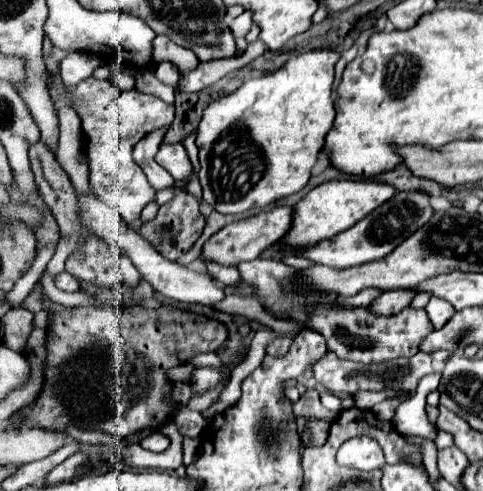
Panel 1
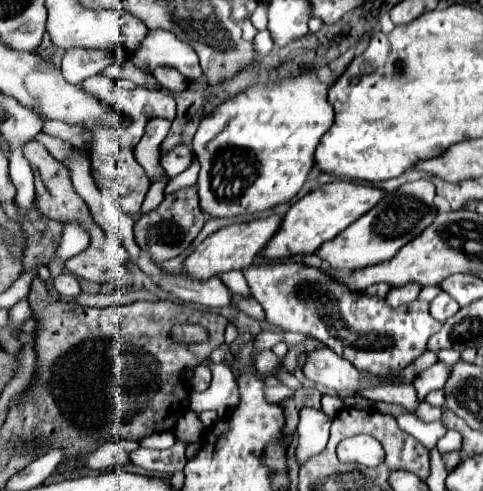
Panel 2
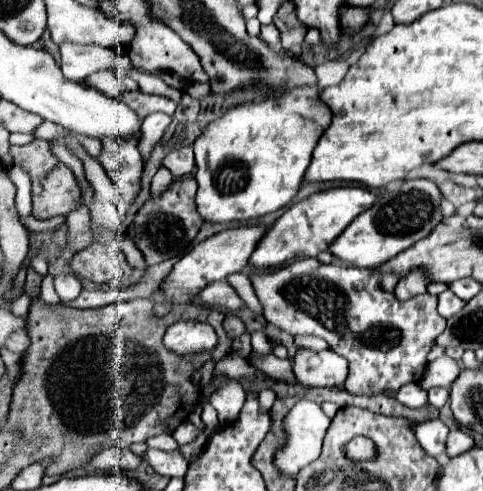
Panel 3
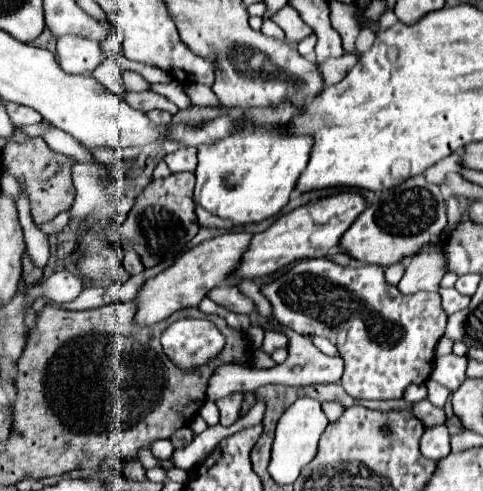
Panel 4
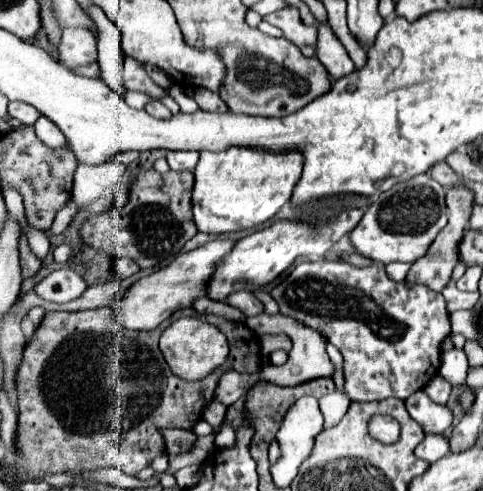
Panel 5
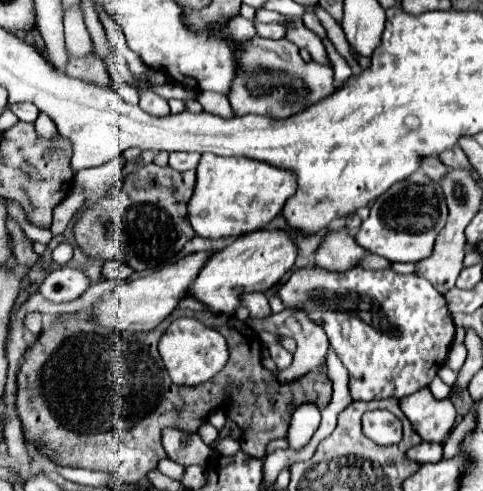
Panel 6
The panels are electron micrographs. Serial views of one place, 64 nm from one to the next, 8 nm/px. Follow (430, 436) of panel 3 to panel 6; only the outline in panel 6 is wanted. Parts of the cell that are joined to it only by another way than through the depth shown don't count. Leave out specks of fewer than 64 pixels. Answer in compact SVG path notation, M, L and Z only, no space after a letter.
M422 442L408 450L408 458L420 464L438 462L442 458L442 442Z

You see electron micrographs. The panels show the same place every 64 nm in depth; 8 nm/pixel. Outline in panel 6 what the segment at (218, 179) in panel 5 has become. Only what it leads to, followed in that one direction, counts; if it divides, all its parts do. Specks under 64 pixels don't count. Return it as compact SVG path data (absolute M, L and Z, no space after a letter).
M202 154L196 168L196 188L188 202L188 220L202 238L226 238L264 228L278 216L286 200L296 192L296 174L260 160L242 156Z

